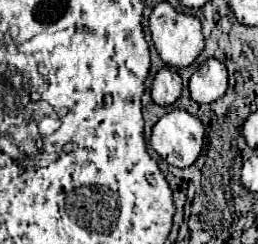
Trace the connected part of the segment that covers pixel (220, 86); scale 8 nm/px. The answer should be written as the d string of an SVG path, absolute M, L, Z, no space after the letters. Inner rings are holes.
M208 59L204 65L198 67L198 71L190 77L190 97L196 103L214 103L226 93L228 87L228 73L224 63L218 59Z

